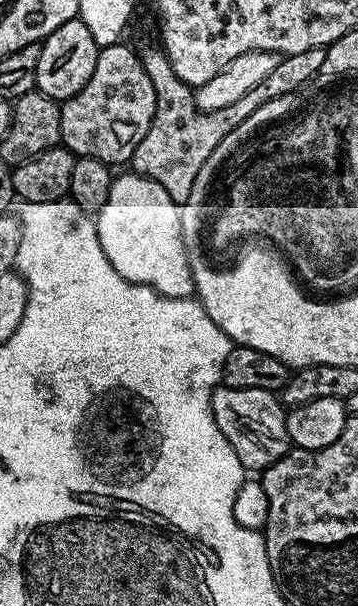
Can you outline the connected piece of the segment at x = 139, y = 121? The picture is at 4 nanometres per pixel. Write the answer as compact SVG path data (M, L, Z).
M125 45L100 47L91 80L75 96L60 103L61 142L77 156L98 158L106 164L128 163L151 128L157 93L138 51Z

